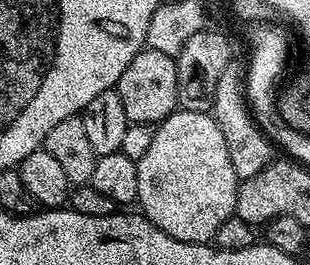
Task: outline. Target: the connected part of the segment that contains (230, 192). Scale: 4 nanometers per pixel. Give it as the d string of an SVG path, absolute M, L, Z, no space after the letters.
M176 110L155 127L152 146L137 161L137 207L164 234L189 244L210 244L220 225L235 215L240 181L228 158L228 142L210 112Z

